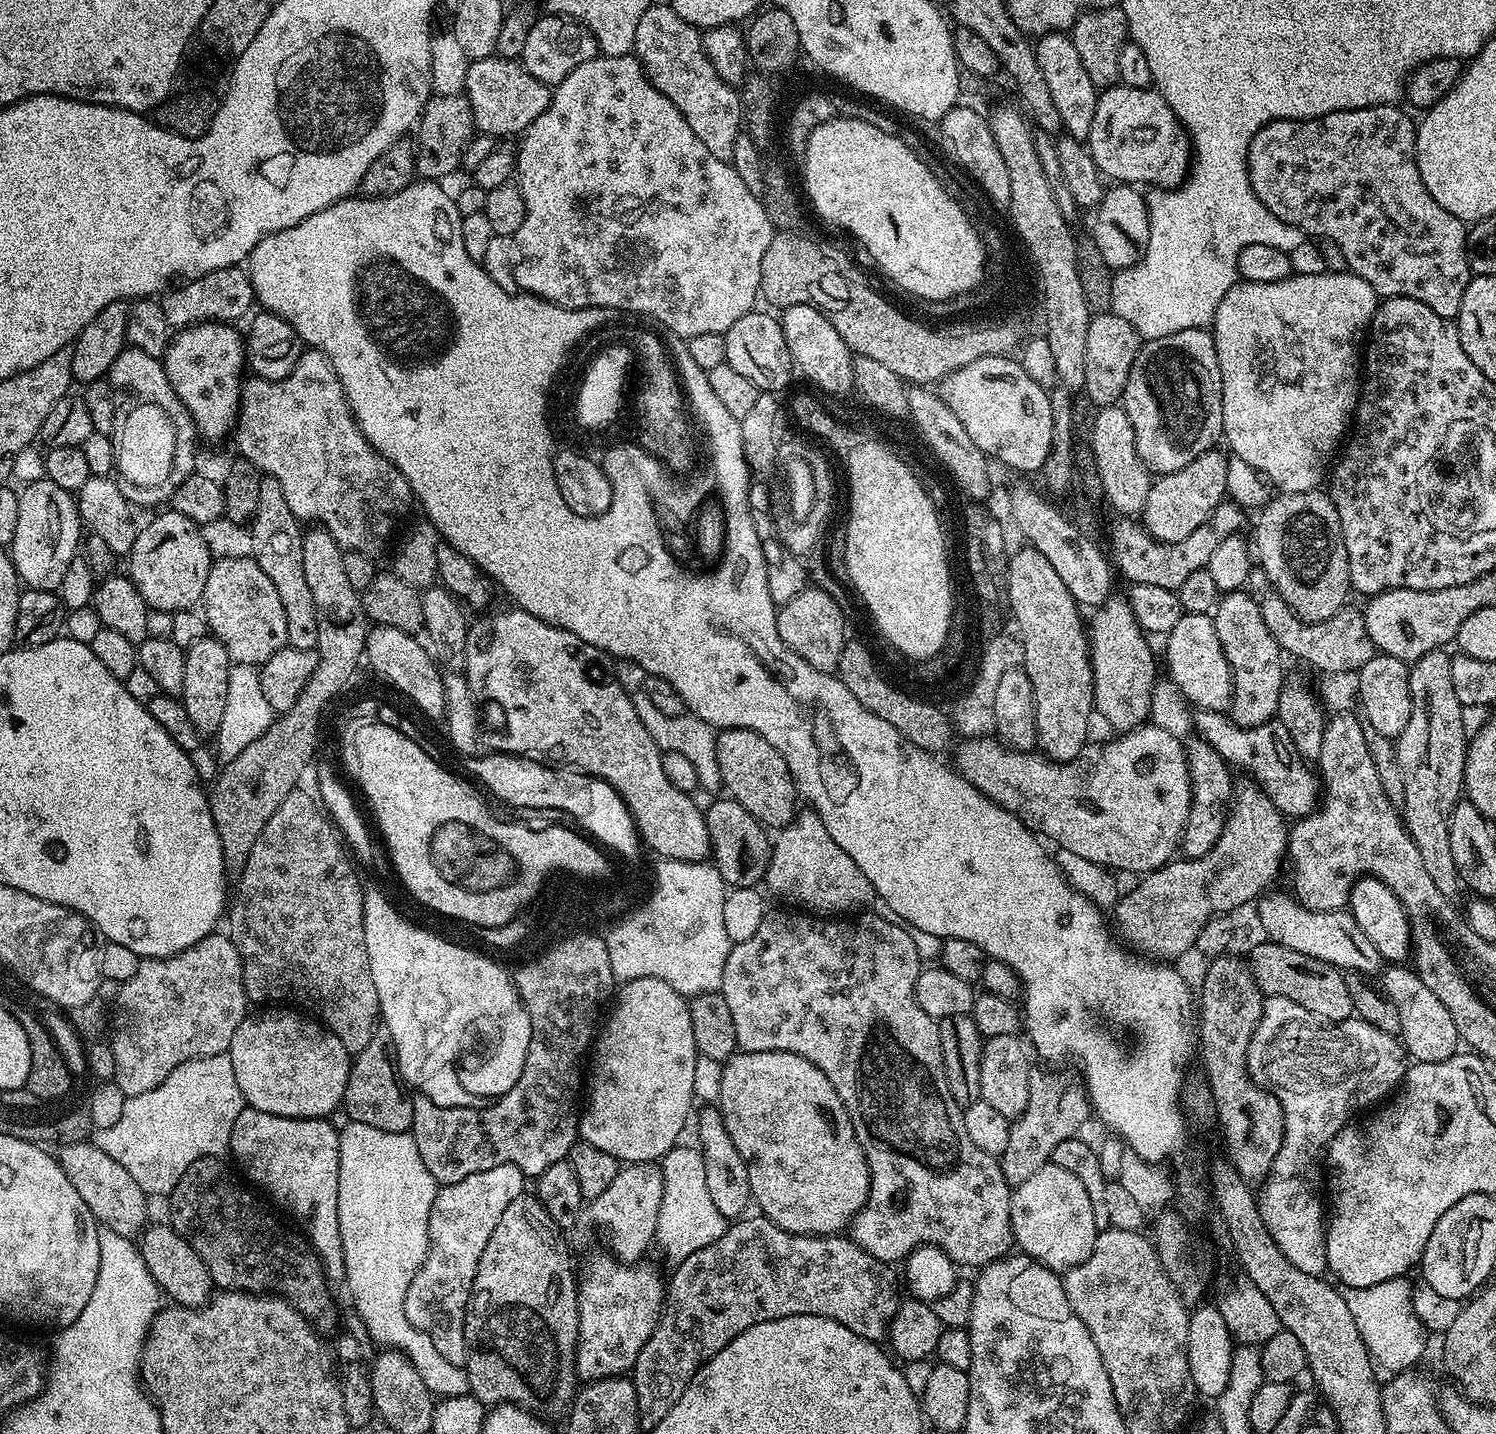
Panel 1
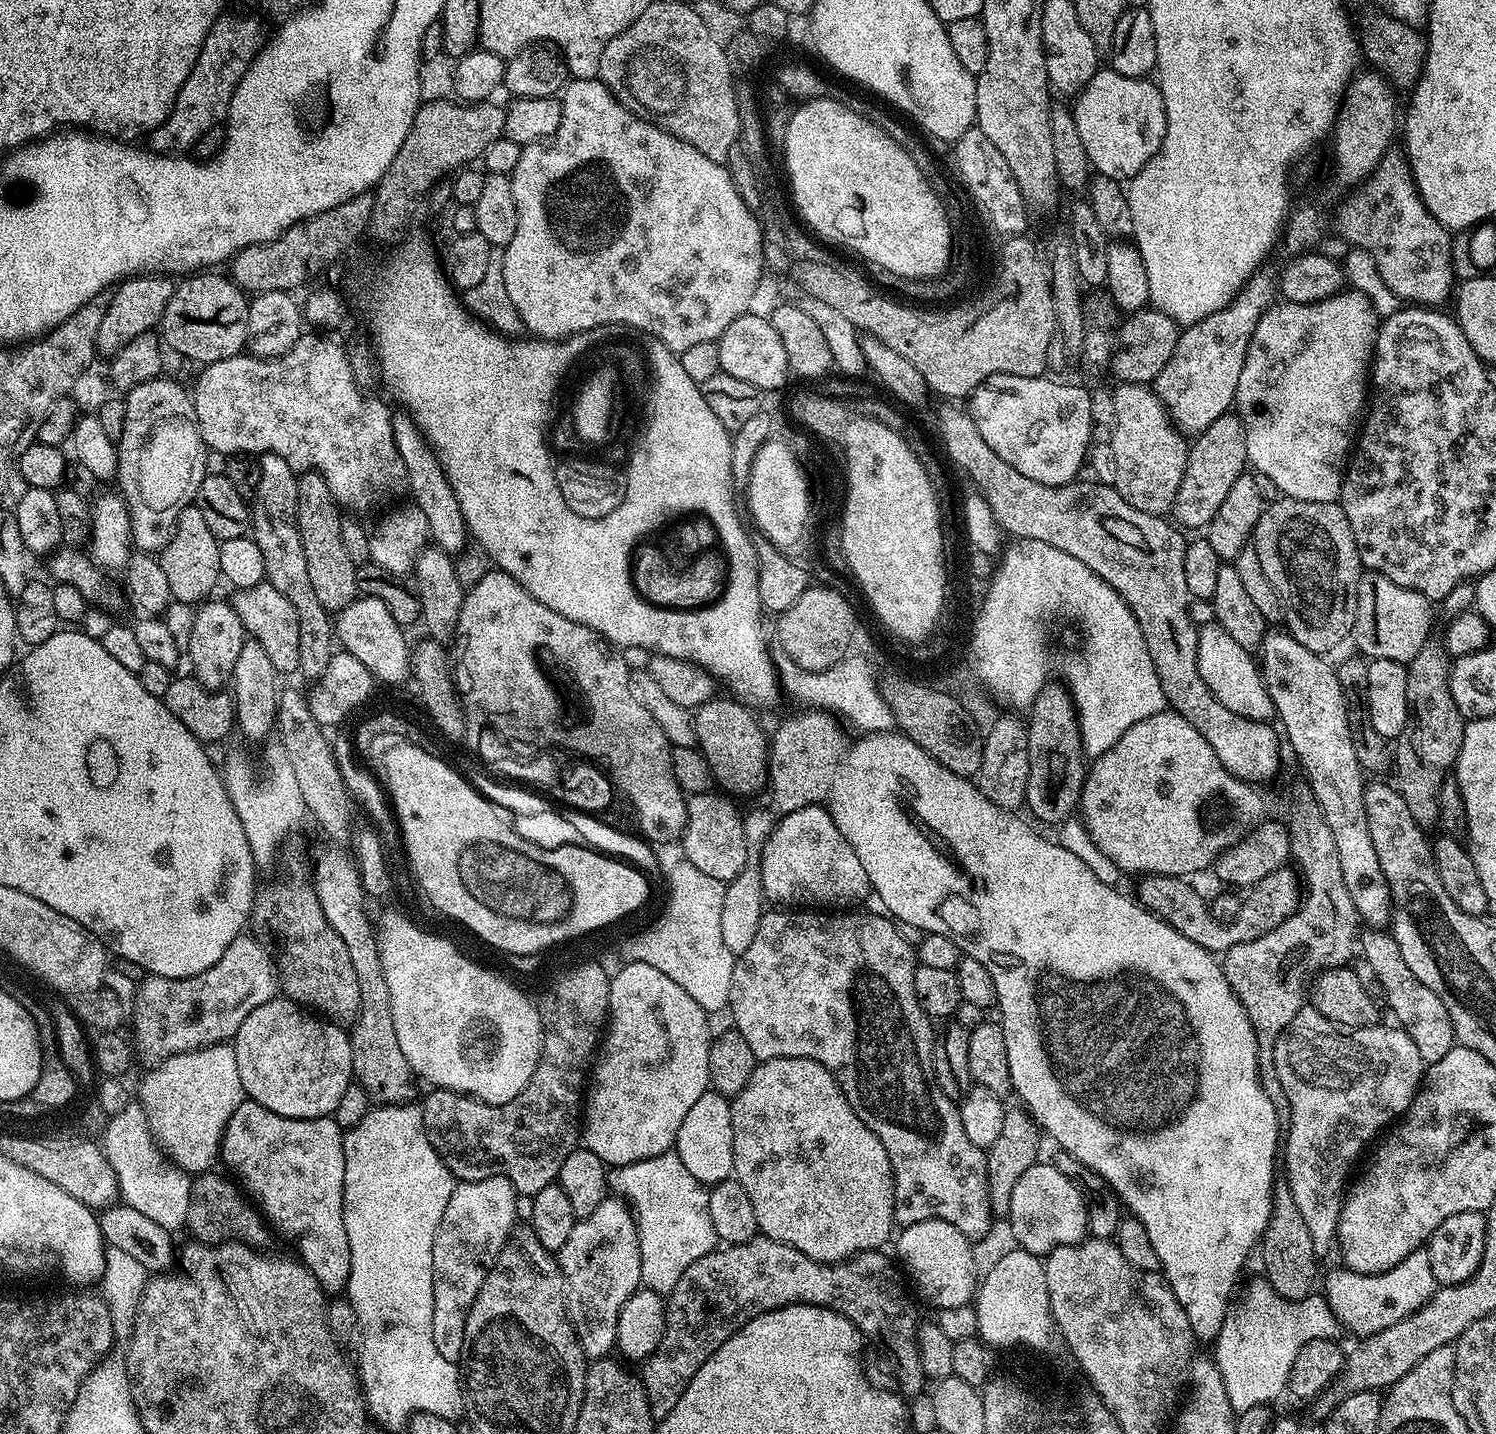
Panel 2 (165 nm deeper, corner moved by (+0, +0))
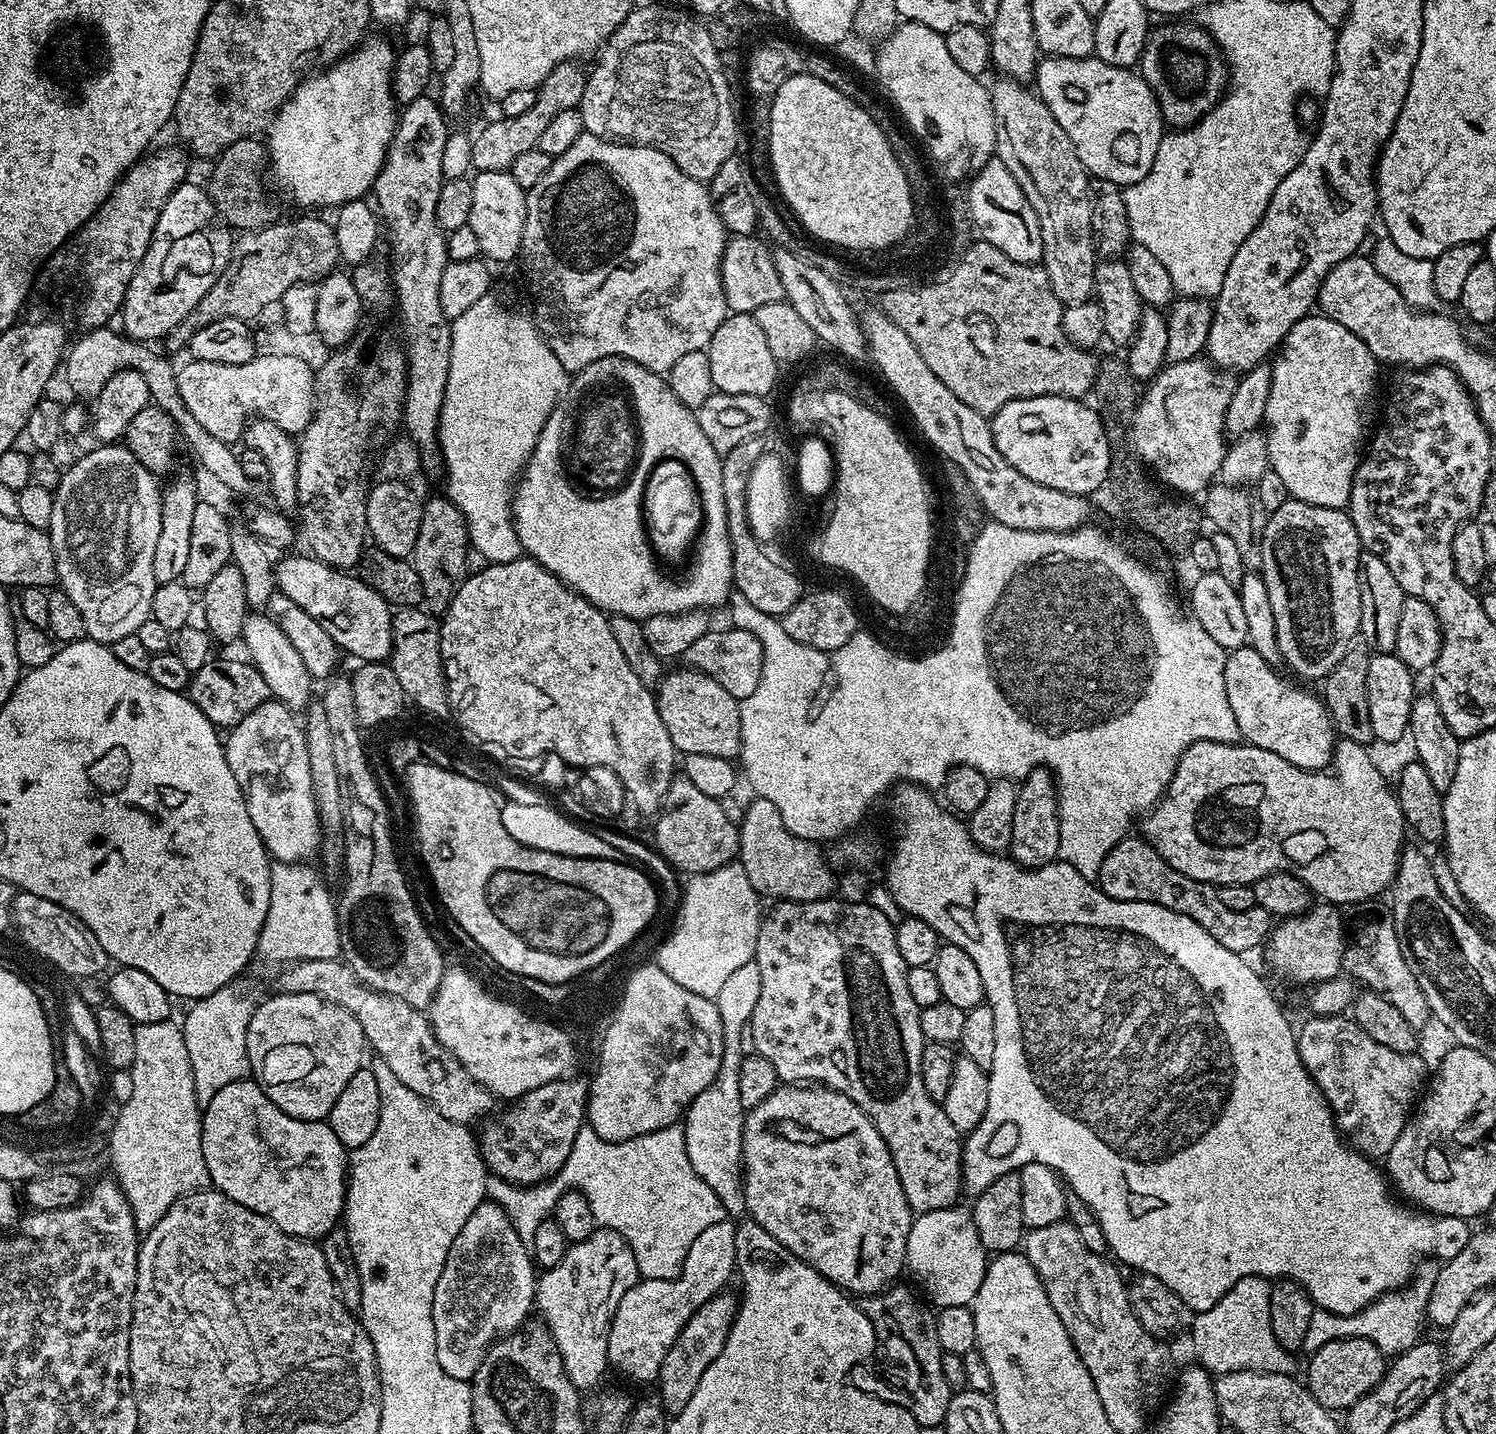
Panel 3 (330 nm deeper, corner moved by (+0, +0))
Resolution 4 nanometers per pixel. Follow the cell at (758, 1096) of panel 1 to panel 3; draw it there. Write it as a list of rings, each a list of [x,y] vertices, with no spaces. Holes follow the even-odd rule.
[[[781,1083],[770,1094],[770,1098],[762,1098],[758,1106],[747,1109],[744,1117],[744,1133],[742,1134],[742,1181],[745,1194],[745,1206],[751,1223],[762,1226],[770,1238],[774,1238],[790,1254],[794,1254],[802,1262],[806,1262],[818,1274],[822,1274],[835,1284],[843,1288],[849,1294],[855,1294],[863,1298],[872,1296],[876,1292],[882,1292],[889,1287],[903,1273],[906,1268],[906,1242],[910,1234],[910,1226],[914,1219],[912,1207],[908,1205],[906,1190],[902,1190],[902,1182],[898,1178],[898,1170],[894,1166],[894,1158],[872,1119],[859,1108],[846,1094],[836,1092],[832,1088],[813,1086],[812,1084],[786,1084]]]

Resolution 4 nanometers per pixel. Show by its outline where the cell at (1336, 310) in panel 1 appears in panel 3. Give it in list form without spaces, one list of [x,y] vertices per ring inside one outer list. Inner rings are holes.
[[[1309,314],[1290,326],[1290,334],[1286,334],[1271,365],[1270,398],[1266,401],[1264,415],[1269,469],[1286,482],[1291,499],[1310,502],[1314,506],[1347,509],[1350,486],[1366,444],[1364,427],[1372,416],[1372,395],[1376,392],[1378,369],[1374,354],[1370,354],[1366,342],[1350,334],[1346,326],[1328,316]]]

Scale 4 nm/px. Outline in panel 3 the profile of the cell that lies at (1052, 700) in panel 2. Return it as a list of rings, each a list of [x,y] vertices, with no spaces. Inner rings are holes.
[[[1035,768],[1019,781],[1014,802],[1014,834],[1011,859],[1021,868],[1041,868],[1053,863],[1060,854],[1060,803],[1056,797],[1056,777],[1049,769]]]

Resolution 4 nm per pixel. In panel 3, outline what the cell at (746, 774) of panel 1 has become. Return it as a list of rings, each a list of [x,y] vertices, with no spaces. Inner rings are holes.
[[[680,666],[677,672],[672,672],[661,679],[655,689],[658,714],[662,714],[662,726],[666,726],[666,734],[670,734],[670,742],[674,742],[677,753],[680,754],[714,754],[714,758],[726,758],[735,761],[740,755],[740,701],[735,700],[714,678],[696,672],[693,668]]]

